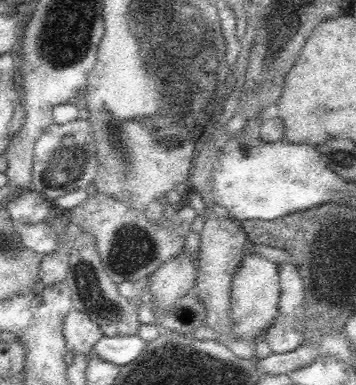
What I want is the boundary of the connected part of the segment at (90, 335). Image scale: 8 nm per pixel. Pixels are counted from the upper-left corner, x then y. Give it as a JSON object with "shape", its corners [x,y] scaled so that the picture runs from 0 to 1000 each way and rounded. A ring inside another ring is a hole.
{"shape":[[[211,800],[191,805],[177,852],[185,901],[205,919],[253,919],[275,883],[289,873],[281,847],[242,810]]]}

